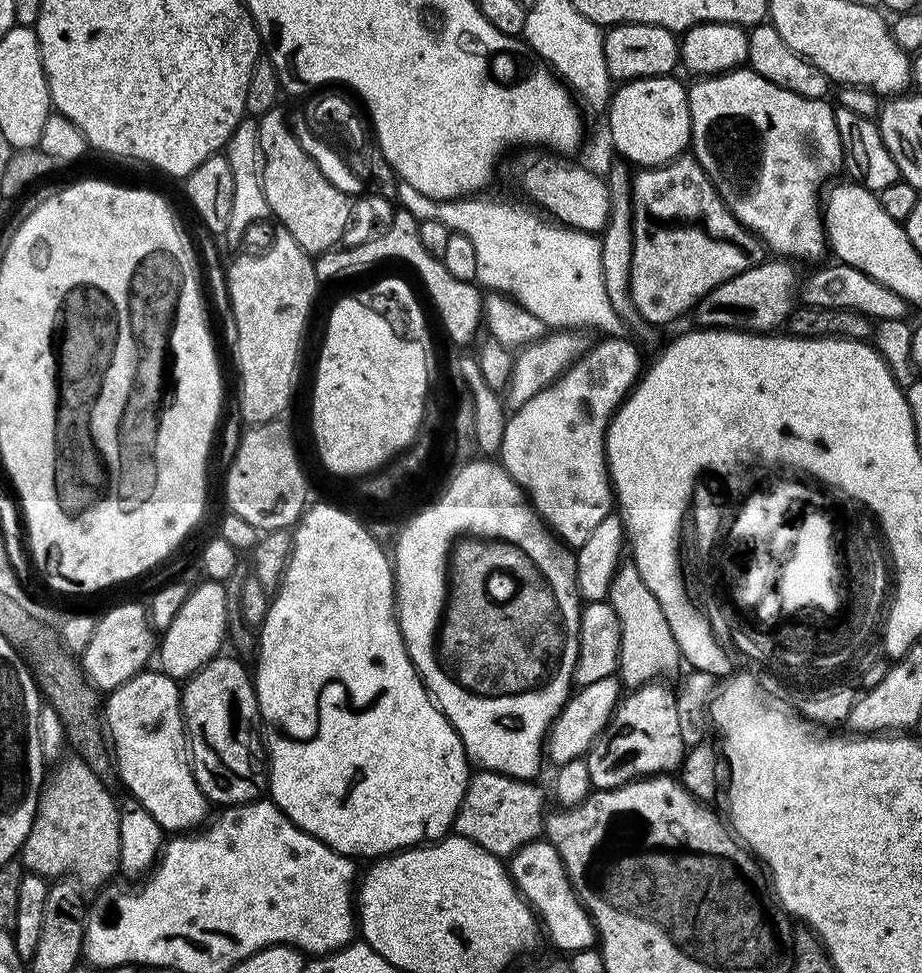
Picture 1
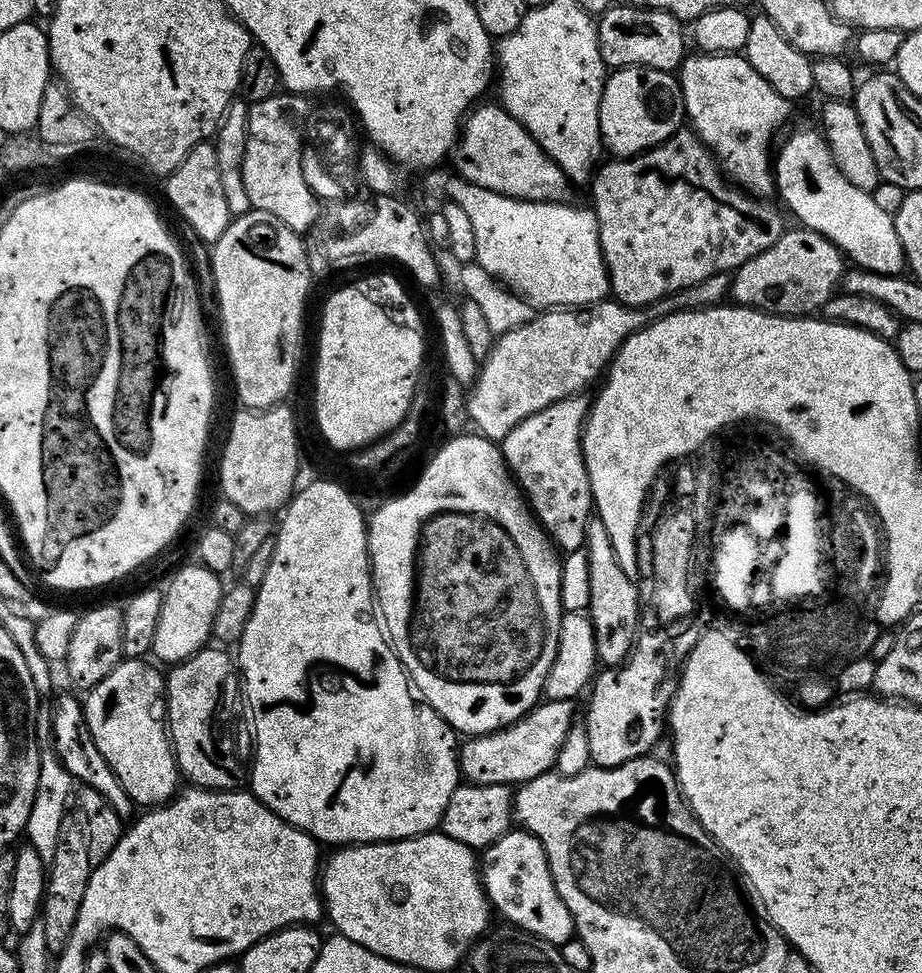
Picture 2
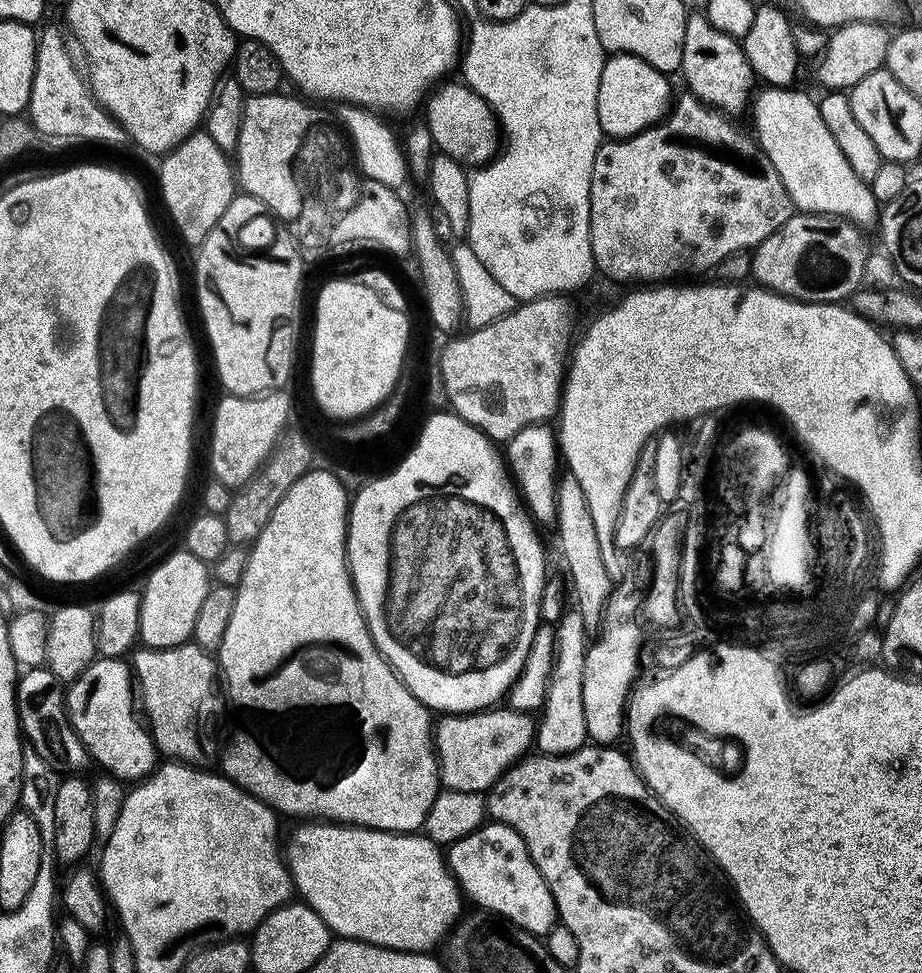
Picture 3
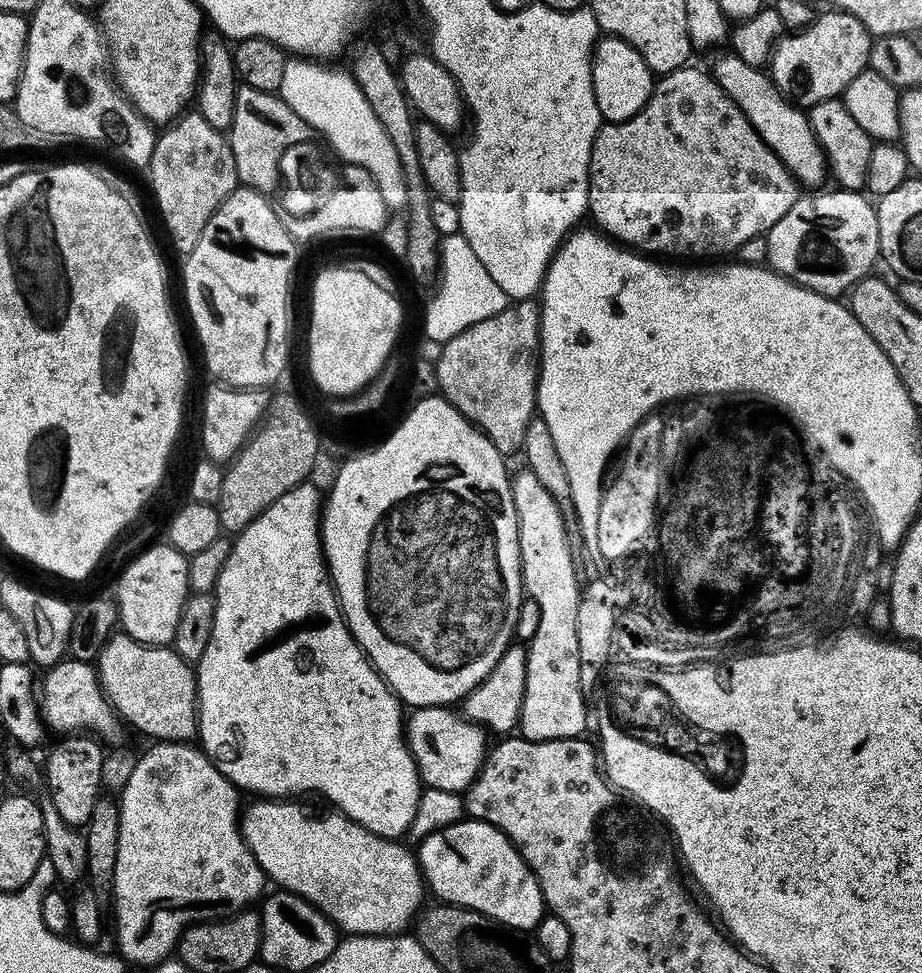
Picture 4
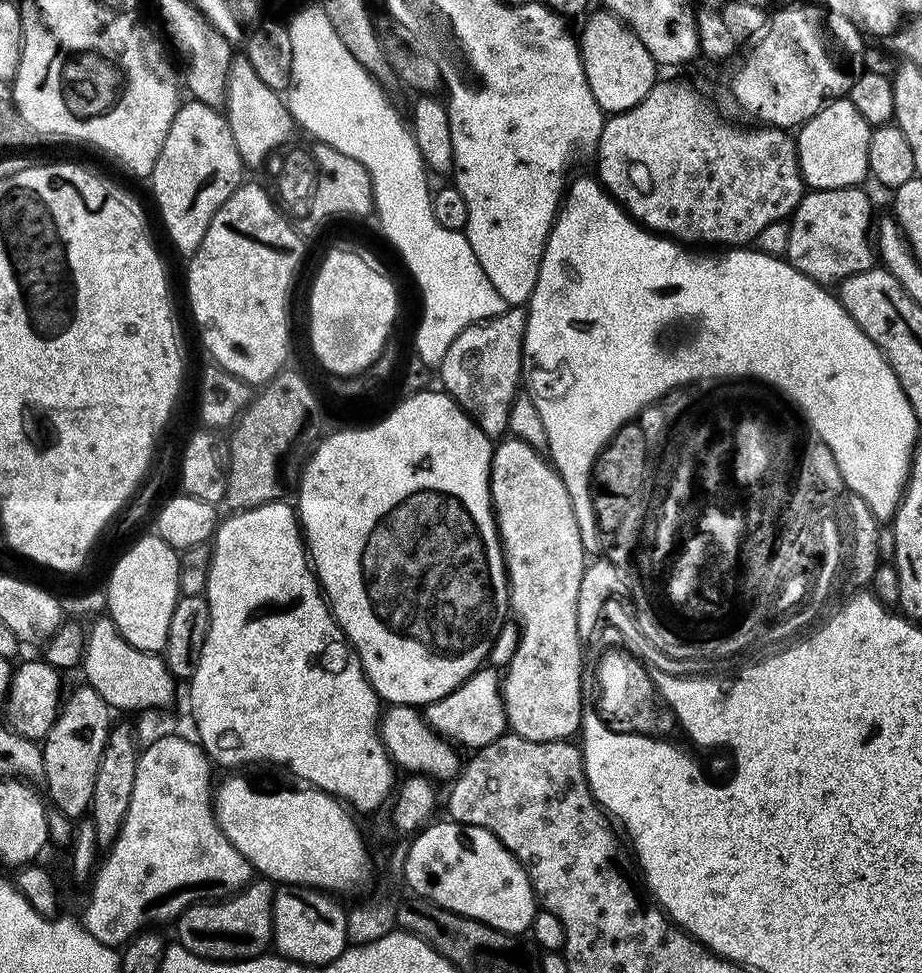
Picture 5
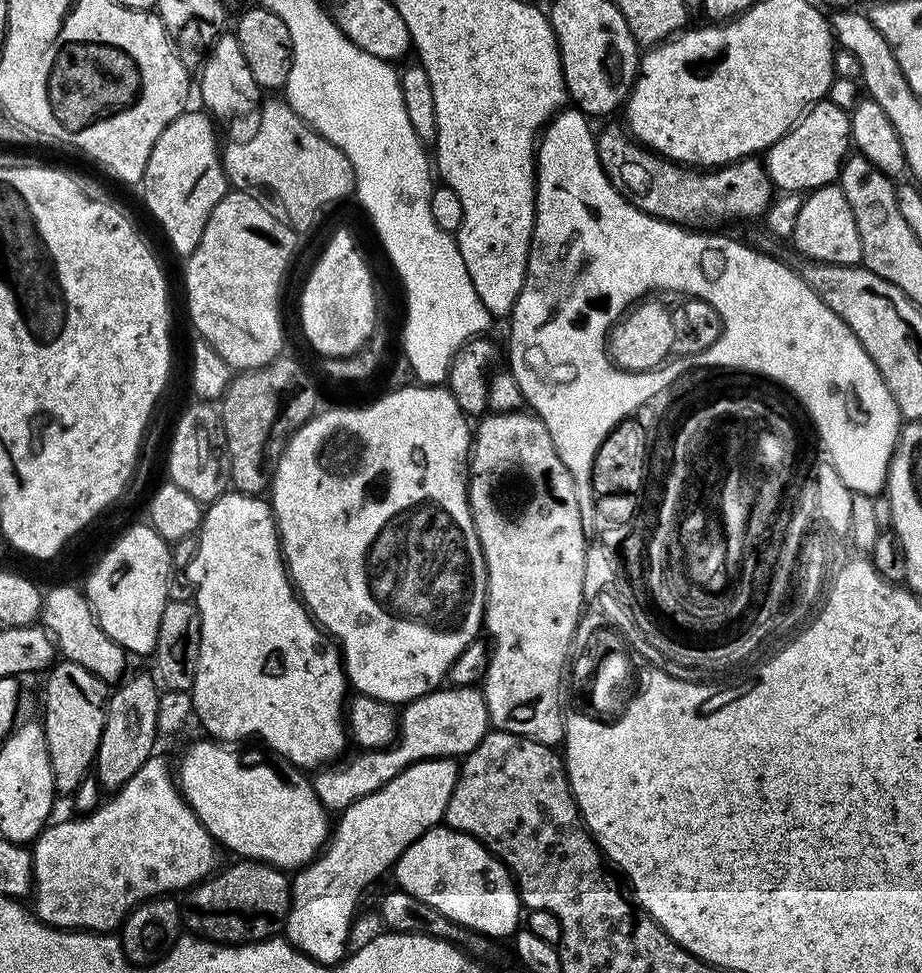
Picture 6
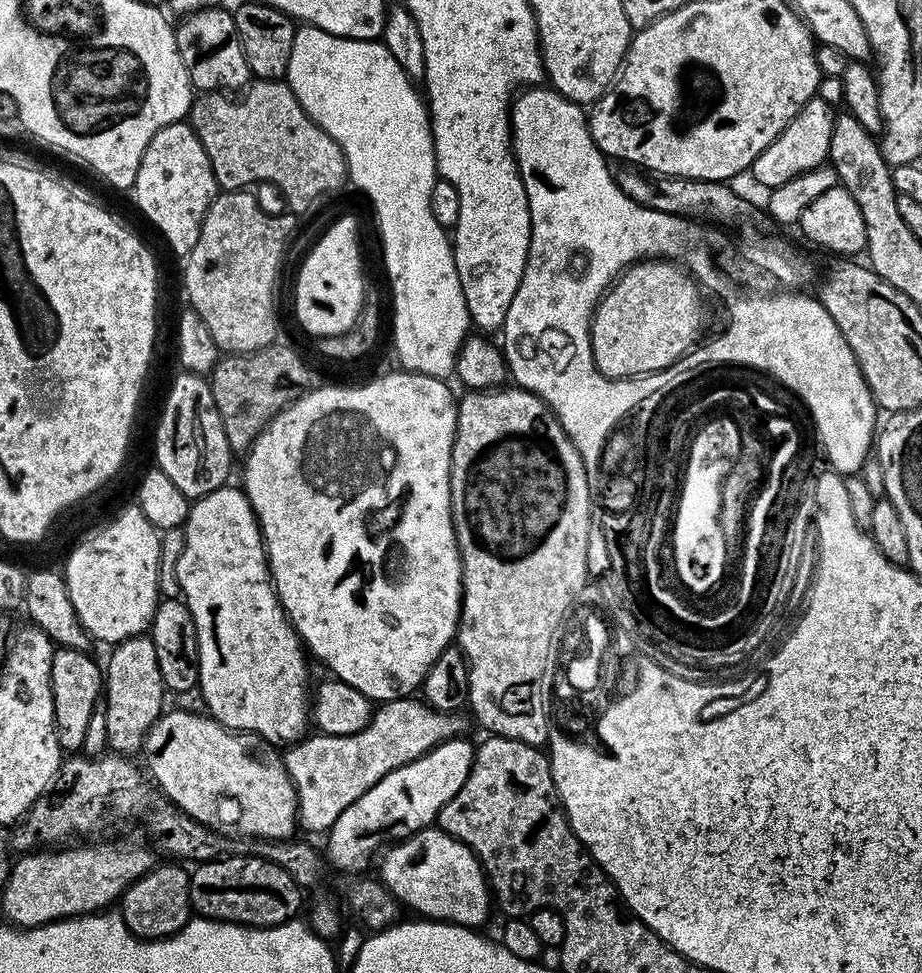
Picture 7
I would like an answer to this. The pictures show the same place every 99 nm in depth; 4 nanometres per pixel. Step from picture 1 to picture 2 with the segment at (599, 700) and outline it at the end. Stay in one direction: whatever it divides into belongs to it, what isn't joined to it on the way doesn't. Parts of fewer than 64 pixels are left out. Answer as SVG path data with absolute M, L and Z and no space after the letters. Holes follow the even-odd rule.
M545 699L521 720L507 724L497 732L465 739L458 748L461 777L470 784L519 786L530 778L538 778L538 774L553 771L558 750L574 724L574 705L572 700Z

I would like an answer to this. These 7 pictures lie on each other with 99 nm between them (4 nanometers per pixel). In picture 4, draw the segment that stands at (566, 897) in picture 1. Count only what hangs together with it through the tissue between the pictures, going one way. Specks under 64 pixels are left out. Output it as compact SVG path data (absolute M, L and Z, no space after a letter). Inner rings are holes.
M463 818L456 824L448 825L440 831L430 833L418 844L420 872L429 893L437 897L437 901L446 904L457 904L459 908L469 908L481 912L499 924L517 930L535 930L546 915L544 895L536 875L522 858L520 851L506 838L501 828L495 828L485 820Z

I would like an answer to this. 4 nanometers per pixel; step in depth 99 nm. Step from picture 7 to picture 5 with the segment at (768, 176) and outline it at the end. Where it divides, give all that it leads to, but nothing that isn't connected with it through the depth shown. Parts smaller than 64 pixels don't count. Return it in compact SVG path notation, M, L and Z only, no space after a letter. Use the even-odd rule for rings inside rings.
M836 98L825 104L818 110L818 114L800 125L795 136L794 161L800 179L809 189L825 192L863 185L863 180L868 176L866 126L856 116L855 109L847 99Z

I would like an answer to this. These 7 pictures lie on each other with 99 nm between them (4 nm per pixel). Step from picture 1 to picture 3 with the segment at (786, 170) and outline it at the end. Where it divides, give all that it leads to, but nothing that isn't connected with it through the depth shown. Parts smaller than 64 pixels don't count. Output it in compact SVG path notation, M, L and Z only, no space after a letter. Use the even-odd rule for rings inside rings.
M692 10L688 13L686 22L686 38L682 41L682 62L680 63L679 75L684 76L688 83L687 91L691 95L698 97L704 104L709 104L711 108L718 108L725 114L737 114L749 107L754 95L754 77L750 62L746 62L743 43L737 37L730 34L722 34L710 26L708 17L703 11Z

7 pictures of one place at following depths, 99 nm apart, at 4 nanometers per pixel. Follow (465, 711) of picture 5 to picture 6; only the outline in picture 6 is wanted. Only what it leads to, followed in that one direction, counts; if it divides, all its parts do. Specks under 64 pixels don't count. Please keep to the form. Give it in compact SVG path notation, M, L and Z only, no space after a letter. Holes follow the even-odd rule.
M441 686L435 692L409 700L399 709L396 738L387 748L360 750L357 756L349 755L331 766L321 767L311 777L312 788L322 806L336 814L364 795L374 794L404 768L420 760L433 760L435 756L467 756L480 745L488 731L488 707L479 687Z

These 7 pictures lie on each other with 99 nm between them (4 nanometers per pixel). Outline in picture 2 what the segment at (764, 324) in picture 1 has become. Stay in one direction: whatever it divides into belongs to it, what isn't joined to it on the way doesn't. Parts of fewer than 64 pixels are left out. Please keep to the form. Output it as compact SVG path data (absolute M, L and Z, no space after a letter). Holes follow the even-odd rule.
M803 226L789 227L762 254L750 258L732 276L731 299L745 308L759 308L775 316L811 317L837 291L846 271L846 257L834 242Z

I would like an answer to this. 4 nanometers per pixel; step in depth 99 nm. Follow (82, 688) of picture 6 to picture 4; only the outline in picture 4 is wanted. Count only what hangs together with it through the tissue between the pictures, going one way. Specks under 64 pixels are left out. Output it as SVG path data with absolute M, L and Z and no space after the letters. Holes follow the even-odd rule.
M68 734L61 744L52 748L48 761L42 764L42 780L48 783L46 796L54 802L63 822L72 828L83 829L91 820L95 804L102 799L102 762L106 752L99 739L88 734Z

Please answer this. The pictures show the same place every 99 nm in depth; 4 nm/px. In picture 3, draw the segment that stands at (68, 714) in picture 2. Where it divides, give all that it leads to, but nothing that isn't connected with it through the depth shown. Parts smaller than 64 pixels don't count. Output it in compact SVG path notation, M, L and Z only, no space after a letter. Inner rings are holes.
M46 666L29 667L16 681L16 709L20 715L23 739L30 745L31 751L33 748L37 752L35 755L47 763L49 768L65 768L65 773L76 774L84 770L80 768L90 764L90 757L70 722L65 704L65 685Z

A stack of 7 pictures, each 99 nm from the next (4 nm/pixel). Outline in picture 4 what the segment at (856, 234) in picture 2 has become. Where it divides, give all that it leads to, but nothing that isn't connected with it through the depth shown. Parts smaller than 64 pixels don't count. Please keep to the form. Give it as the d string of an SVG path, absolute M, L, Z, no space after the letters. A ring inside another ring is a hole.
M727 54L716 64L714 75L718 86L722 86L722 90L737 104L746 114L746 118L754 126L754 130L764 141L766 146L770 146L770 150L774 150L778 154L780 161L792 171L793 176L801 185L816 184L812 186L820 186L826 180L826 161L824 159L824 151L820 149L820 143L816 140L816 135L812 129L812 124L808 120L805 109L792 103L791 100L785 98L774 87L769 73L767 71L750 66L746 62L742 62L735 54Z

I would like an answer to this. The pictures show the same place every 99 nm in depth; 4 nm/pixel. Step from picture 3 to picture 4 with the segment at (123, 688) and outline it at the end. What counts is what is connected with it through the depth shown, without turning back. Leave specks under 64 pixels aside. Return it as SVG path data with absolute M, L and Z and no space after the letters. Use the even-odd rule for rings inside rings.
M65 658L43 675L38 703L41 717L51 731L53 728L59 734L95 734L104 742L119 738L122 721L104 694L99 671L89 661Z

